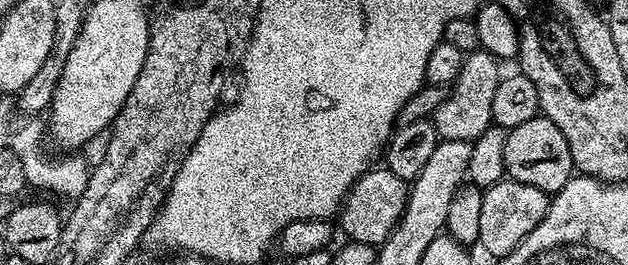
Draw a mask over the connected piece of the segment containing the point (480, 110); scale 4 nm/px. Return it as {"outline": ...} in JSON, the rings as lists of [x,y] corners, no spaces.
{"outline":[[[483,51],[469,53],[465,56],[464,66],[458,79],[448,90],[446,103],[438,107],[431,115],[432,125],[436,129],[437,138],[453,141],[462,139],[473,142],[482,131],[492,124],[490,106],[494,104],[494,91],[498,91],[498,83],[502,76],[501,62]]]}

